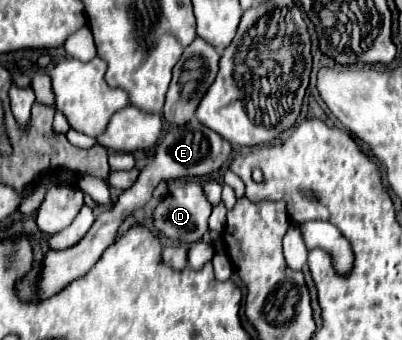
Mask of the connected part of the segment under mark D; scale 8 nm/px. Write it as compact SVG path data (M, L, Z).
M197 180L187 182L185 186L177 186L175 190L171 190L153 210L153 228L155 232L171 238L171 240L179 240L181 244L193 244L199 242L205 232L207 232L207 218L211 214L211 204L205 200L201 184Z

